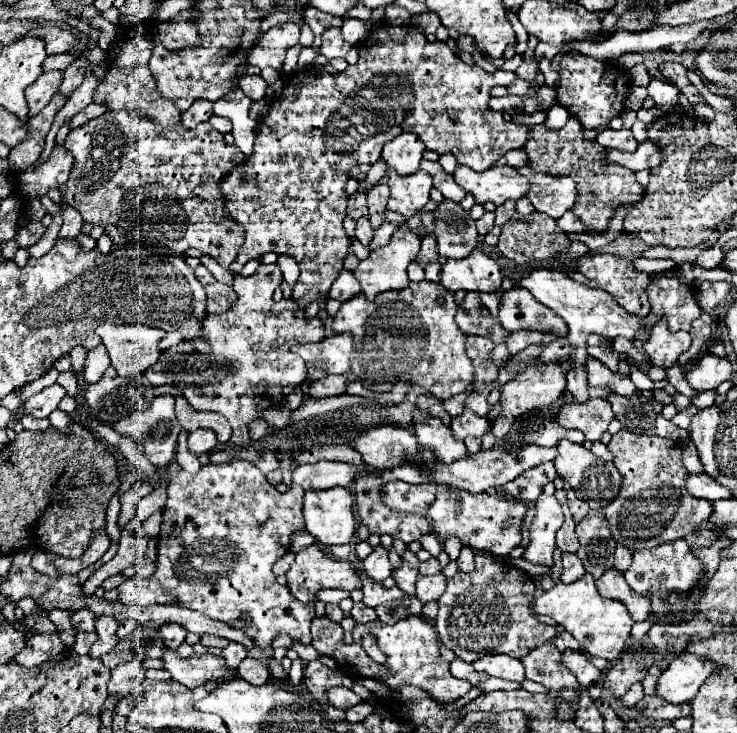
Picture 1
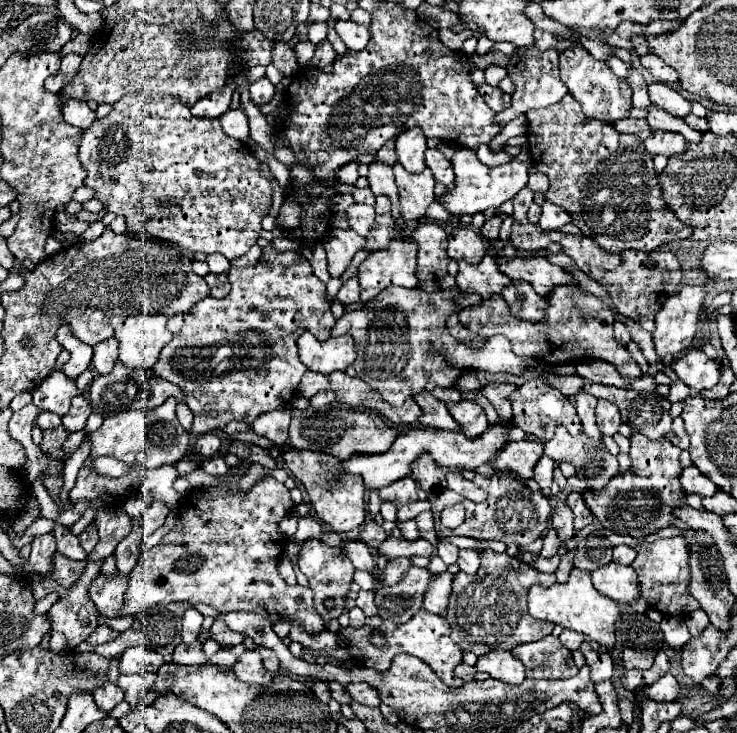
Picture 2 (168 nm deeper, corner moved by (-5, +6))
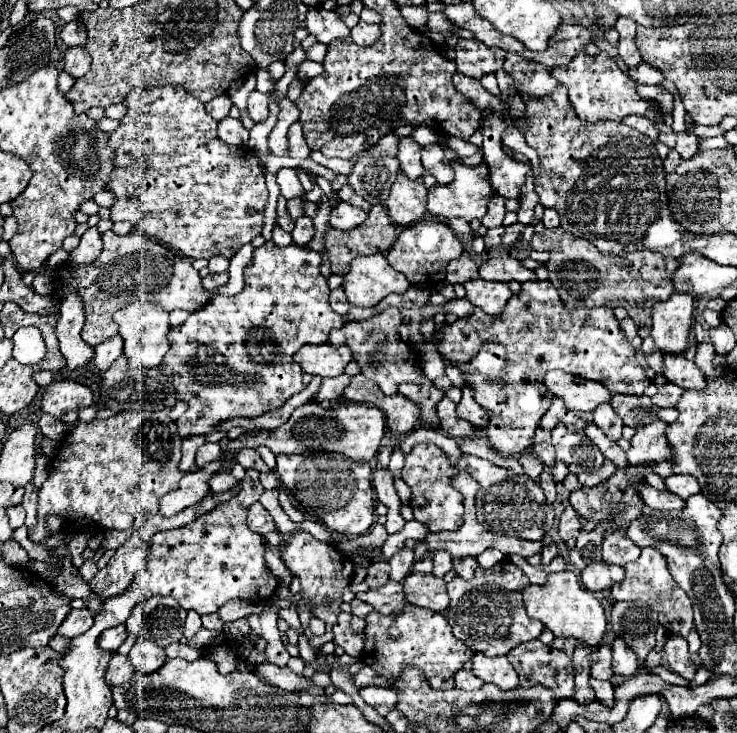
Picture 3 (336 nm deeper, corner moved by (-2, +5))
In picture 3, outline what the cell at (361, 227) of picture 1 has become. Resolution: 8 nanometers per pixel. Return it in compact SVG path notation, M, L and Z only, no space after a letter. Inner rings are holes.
M342 201L342 203L338 203L338 205L332 209L328 223L330 223L334 229L350 231L350 229L362 225L364 219L366 219L366 213L364 213L362 209L358 209L358 207L354 207L354 205Z

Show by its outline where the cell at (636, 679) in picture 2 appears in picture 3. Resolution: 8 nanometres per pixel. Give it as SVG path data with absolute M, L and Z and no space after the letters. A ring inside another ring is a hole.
M616 637L612 643L612 655L612 669L618 677L634 677L638 673L636 653L620 637Z

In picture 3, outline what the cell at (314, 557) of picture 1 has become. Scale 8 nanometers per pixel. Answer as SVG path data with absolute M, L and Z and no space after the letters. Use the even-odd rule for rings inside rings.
M308 531L280 533L280 555L282 555L284 565L292 571L294 577L300 579L300 585L302 585L302 599L300 599L300 603L296 603L296 611L298 611L298 617L302 621L302 627L306 629L304 635L308 637L312 647L322 647L324 643L334 639L332 625L336 623L336 617L340 613L342 591L350 583L350 577L354 575L354 563L344 551L314 539ZM310 601L314 601L314 609L310 607ZM310 611L314 611L314 613L310 613ZM312 615L326 623L324 635L312 635L312 631L308 627L308 621Z

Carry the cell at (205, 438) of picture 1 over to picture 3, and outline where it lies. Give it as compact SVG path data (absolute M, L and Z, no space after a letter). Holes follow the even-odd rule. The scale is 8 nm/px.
M204 443L198 451L196 451L196 467L202 467L214 459L218 459L218 455L222 453L218 443Z

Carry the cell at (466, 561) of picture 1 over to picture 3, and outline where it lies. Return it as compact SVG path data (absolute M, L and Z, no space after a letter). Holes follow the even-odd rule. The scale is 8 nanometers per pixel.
M466 557L466 559L454 559L454 571L456 575L460 575L462 579L470 579L476 571L478 563L476 563L476 557Z

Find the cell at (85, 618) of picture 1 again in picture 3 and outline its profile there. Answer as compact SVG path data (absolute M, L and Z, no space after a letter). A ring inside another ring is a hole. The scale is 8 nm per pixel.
M72 609L70 615L64 619L64 623L58 627L58 635L62 637L78 637L84 631L88 631L94 623L94 615L90 609Z

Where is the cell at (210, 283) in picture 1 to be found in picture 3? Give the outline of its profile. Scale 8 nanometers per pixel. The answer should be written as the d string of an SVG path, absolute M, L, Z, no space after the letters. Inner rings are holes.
M210 273L208 277L204 277L204 279L202 279L202 283L204 283L204 289L216 289L216 287L220 287L220 285L226 285L226 281L228 281L226 273L220 273L220 275L214 275L214 273Z

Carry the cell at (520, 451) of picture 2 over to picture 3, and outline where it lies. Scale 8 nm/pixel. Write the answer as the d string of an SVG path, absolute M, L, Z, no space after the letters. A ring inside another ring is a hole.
M524 453L524 455L522 455L522 467L524 467L526 475L530 475L532 481L536 481L536 483L540 481L540 473L542 473L542 469L544 469L544 463L542 463L536 455Z

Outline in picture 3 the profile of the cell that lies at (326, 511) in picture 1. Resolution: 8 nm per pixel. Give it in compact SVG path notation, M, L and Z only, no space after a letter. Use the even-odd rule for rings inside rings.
M322 453L316 461L302 461L302 455L278 455L276 473L282 485L292 493L298 507L306 515L330 531L360 535L374 523L374 491L372 491L372 465L356 463L340 453Z

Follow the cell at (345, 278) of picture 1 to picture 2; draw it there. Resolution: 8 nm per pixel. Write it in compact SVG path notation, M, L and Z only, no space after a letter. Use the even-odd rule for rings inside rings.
M351 278L351 280L347 280L347 282L341 286L341 290L337 292L335 300L341 302L341 304L359 302L359 292L361 292L361 288L359 288L359 284L357 284L357 278Z

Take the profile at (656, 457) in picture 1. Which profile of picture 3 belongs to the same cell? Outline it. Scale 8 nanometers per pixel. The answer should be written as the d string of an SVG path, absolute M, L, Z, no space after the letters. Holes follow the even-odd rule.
M642 463L642 465L628 467L626 471L616 471L608 481L596 485L596 487L578 487L576 491L570 493L570 505L574 507L574 511L580 517L584 517L588 521L594 521L594 523L608 521L614 529L626 529L632 519L638 519L642 515L644 503L636 493L636 485L644 483L642 471L646 467L654 467L654 463Z

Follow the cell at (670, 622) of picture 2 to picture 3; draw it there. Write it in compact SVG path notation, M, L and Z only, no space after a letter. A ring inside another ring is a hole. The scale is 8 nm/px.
M670 635L666 645L664 645L664 653L668 659L668 665L674 673L678 673L680 677L684 677L686 681L692 681L698 667L690 661L690 653L688 653L688 643L686 639L682 639L680 635Z

